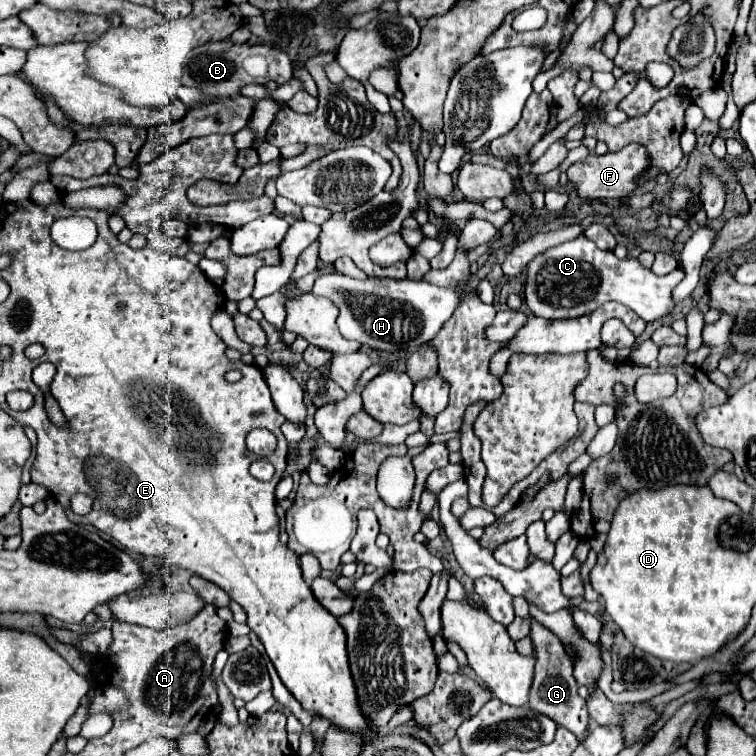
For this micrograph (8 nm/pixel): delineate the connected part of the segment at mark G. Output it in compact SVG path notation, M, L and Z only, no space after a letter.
M520 597L520 599L514 599L514 605L516 605L516 615L518 617L530 619L530 623L532 623L530 639L534 643L536 655L542 655L542 661L540 659L536 661L536 671L534 671L534 681L532 681L532 687L530 687L528 707L534 709L534 711L538 711L538 713L542 713L542 715L548 715L558 725L570 729L576 735L577 739L580 739L580 743L582 743L583 739L586 739L590 716L588 711L586 711L586 701L578 695L578 683L576 683L574 675L572 675L572 659L566 653L562 641L556 637L556 633L552 633L548 627L544 627L542 623L538 623L530 615L528 601L524 601Z

